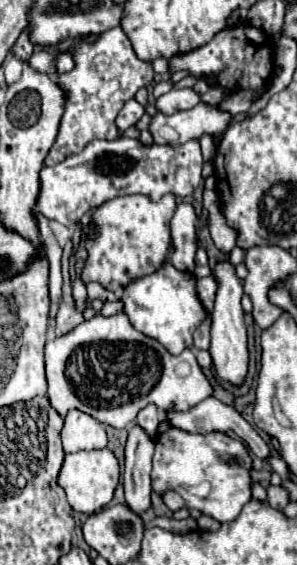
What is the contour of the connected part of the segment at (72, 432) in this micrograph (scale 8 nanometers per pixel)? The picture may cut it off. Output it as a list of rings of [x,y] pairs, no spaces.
[[[71,410],[65,416],[65,426],[61,430],[63,450],[67,454],[79,450],[99,450],[107,446],[107,432],[101,422],[91,418],[81,410]]]

